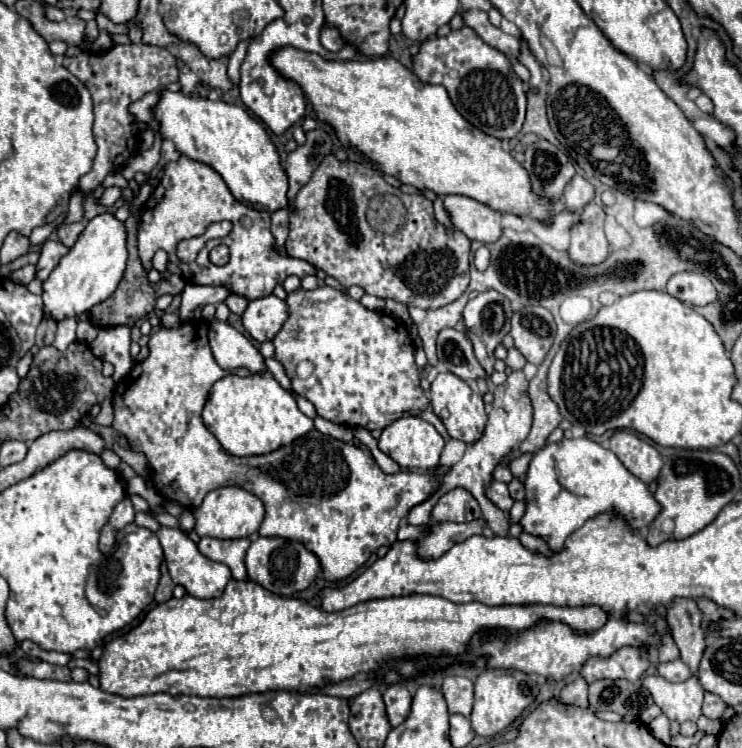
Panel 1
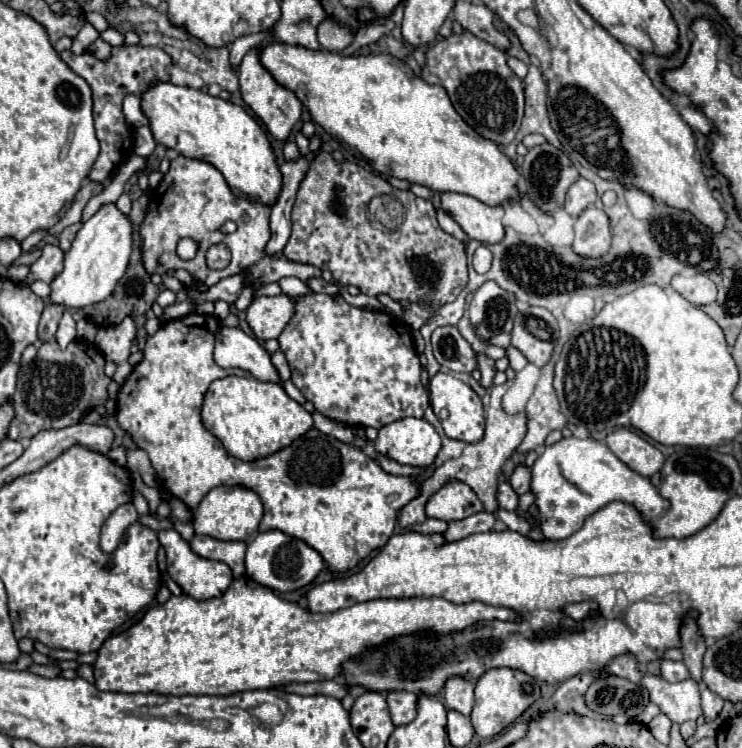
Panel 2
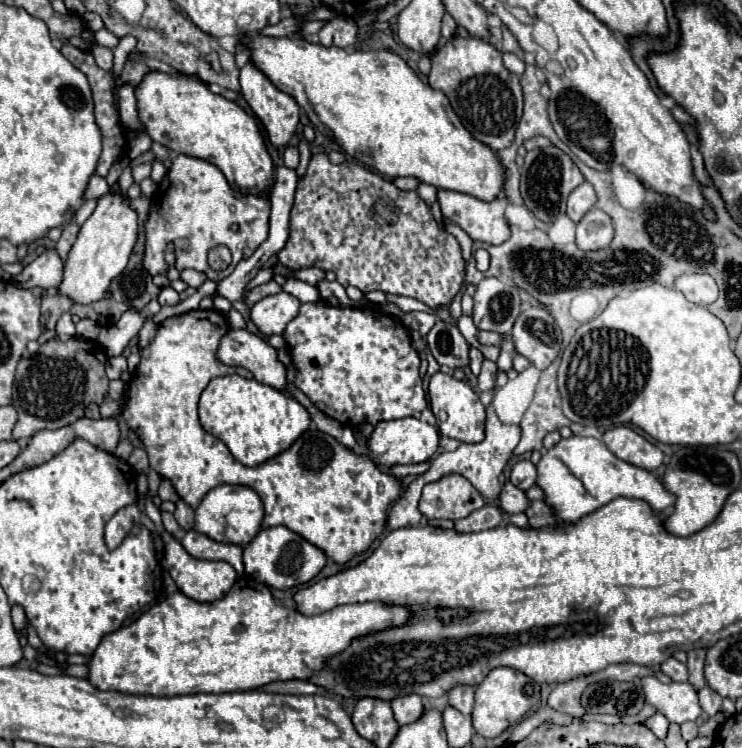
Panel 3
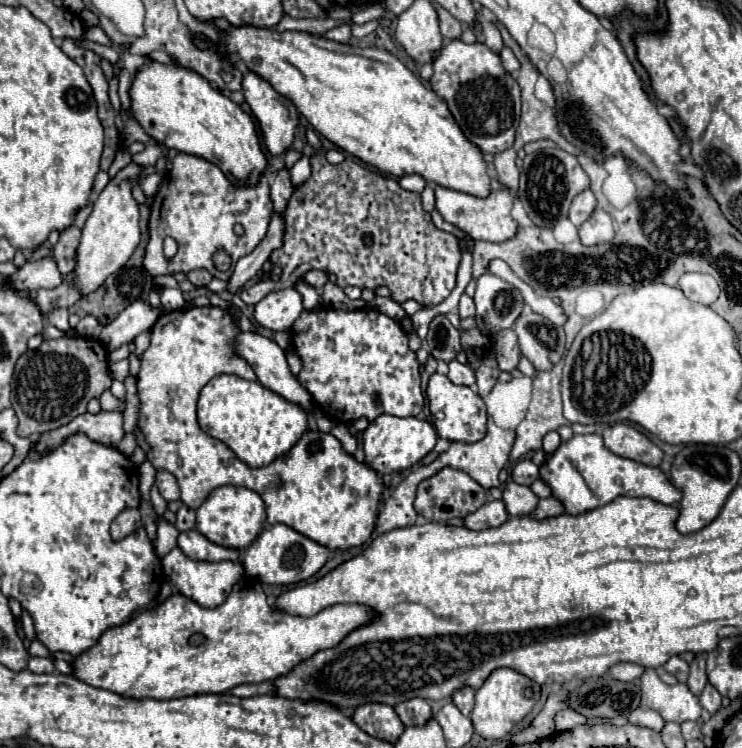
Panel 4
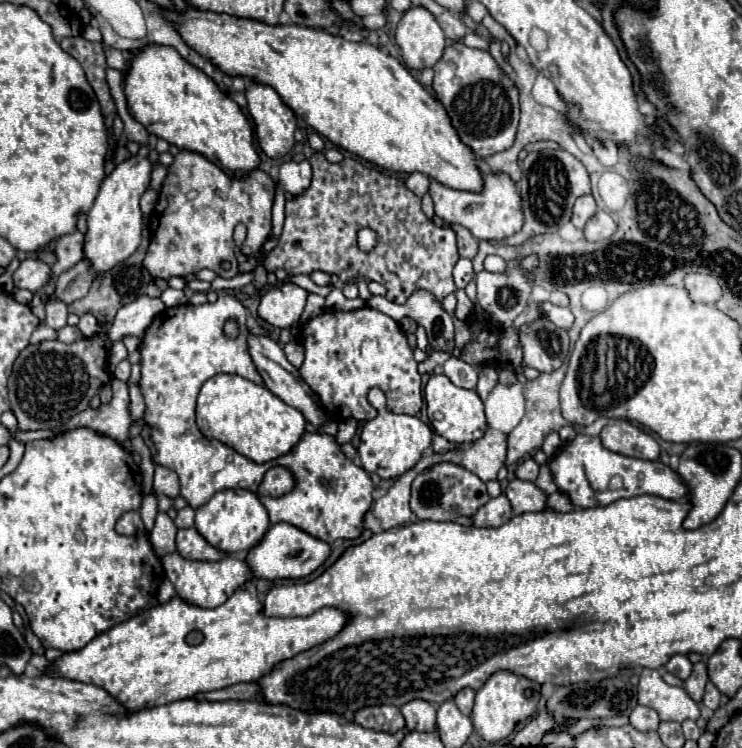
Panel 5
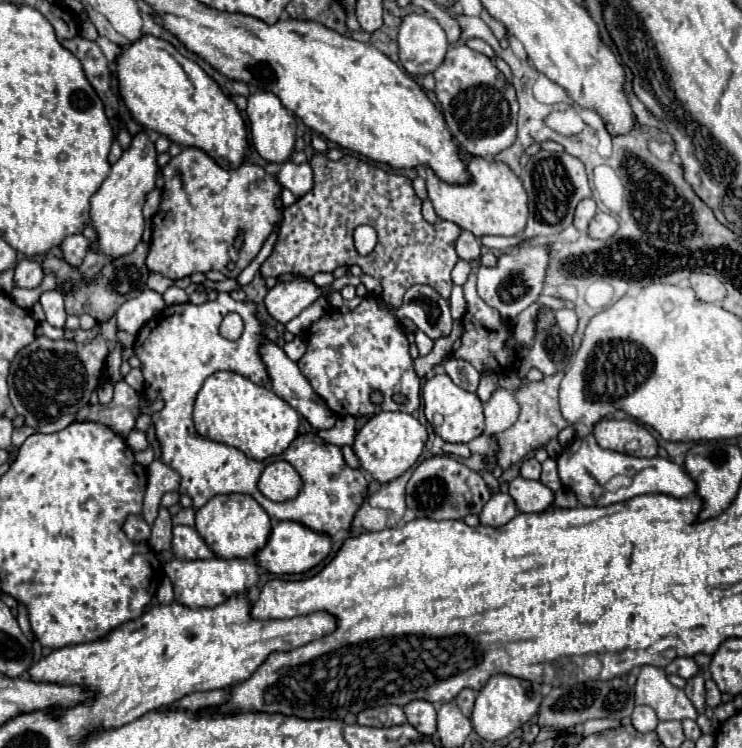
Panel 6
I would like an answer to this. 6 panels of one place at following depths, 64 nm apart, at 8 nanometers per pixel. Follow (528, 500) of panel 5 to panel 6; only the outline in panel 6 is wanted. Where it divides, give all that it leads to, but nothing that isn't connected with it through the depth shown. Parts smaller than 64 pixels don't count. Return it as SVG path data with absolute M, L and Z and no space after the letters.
M522 476L510 482L508 494L516 500L520 512L544 512L554 502L554 492L536 480L526 480Z

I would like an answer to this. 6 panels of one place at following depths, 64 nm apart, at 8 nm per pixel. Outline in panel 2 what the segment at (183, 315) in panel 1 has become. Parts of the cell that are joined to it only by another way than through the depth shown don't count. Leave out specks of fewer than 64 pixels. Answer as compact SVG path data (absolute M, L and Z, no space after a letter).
M246 274L228 276L228 278L220 280L218 284L210 286L210 290L208 290L208 292L204 292L204 294L200 294L200 292L196 290L196 286L192 286L188 296L190 296L196 304L200 304L200 302L204 302L204 300L210 300L210 302L216 302L216 300L226 300L226 302L234 304L234 302L238 300L240 292L242 292L244 280L246 280Z

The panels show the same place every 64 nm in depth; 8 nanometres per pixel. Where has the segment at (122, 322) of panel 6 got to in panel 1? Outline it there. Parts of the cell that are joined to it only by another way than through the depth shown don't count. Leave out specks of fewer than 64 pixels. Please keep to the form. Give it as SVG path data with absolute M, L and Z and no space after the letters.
M112 326L112 328L102 328L94 344L90 344L92 352L98 358L108 360L116 368L112 376L116 382L120 382L132 368L130 342L132 338L128 326Z

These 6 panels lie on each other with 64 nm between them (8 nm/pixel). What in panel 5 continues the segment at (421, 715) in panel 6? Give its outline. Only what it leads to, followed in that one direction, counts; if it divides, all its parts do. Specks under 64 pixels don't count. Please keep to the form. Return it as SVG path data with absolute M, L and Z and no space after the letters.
M410 700L402 708L406 718L406 728L416 732L434 732L436 730L436 708L426 700Z

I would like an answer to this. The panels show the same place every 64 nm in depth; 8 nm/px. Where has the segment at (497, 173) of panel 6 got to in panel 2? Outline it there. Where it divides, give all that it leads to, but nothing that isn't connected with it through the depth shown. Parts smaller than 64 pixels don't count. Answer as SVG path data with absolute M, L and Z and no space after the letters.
M442 194L442 210L452 216L468 238L482 244L496 244L504 238L504 206L488 206L466 194Z

